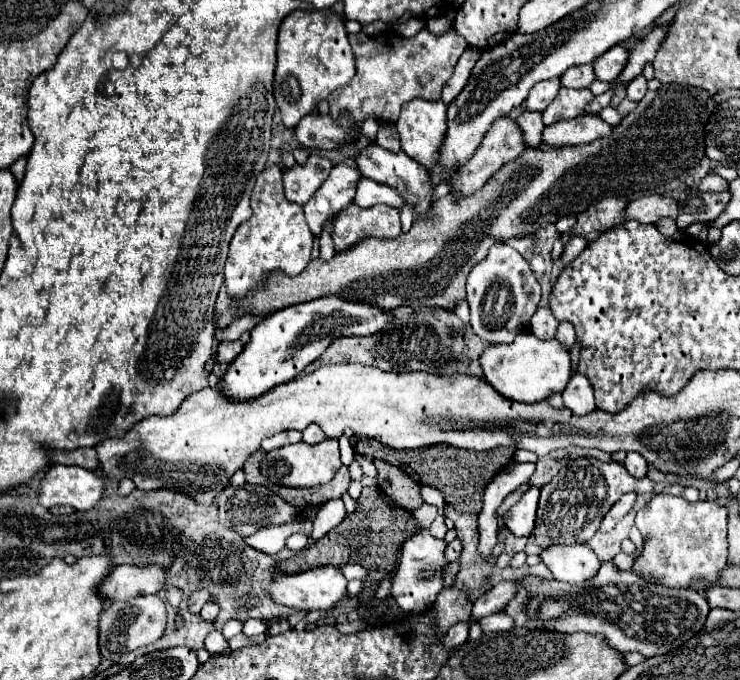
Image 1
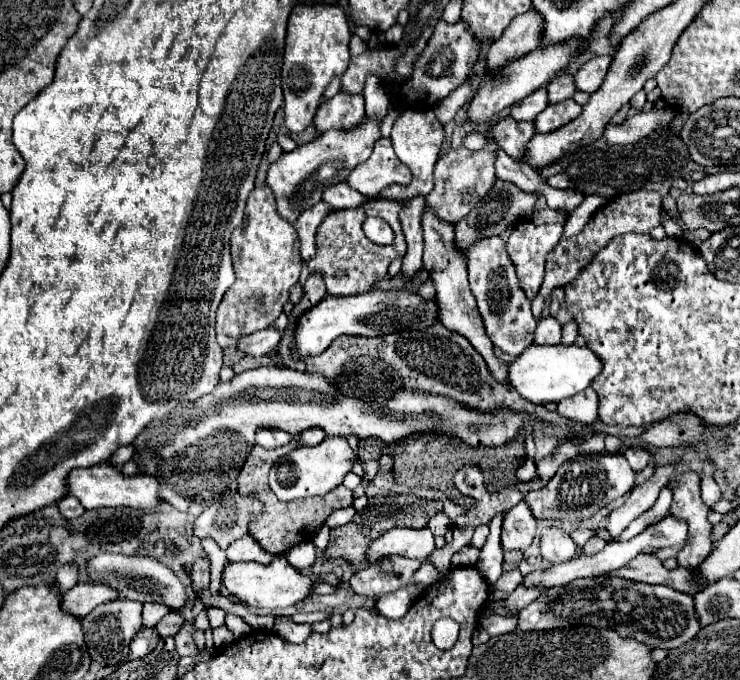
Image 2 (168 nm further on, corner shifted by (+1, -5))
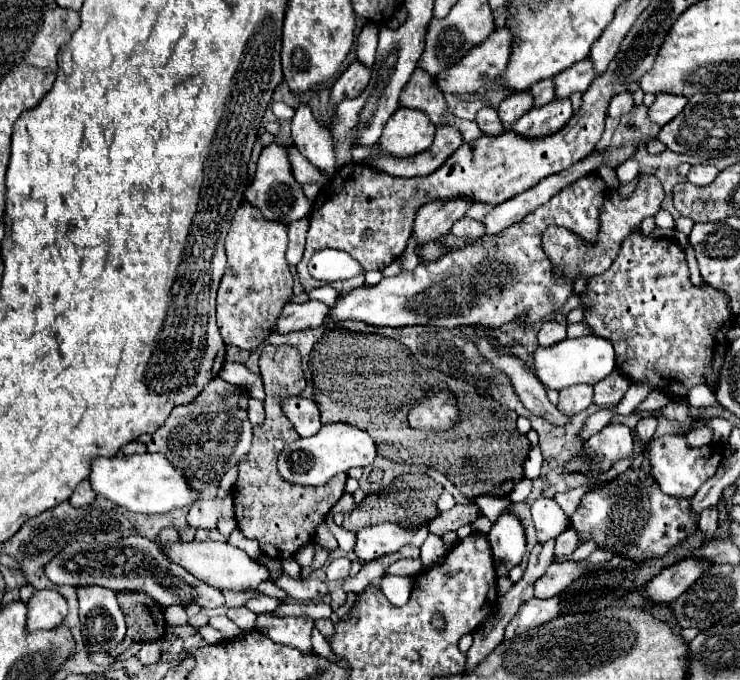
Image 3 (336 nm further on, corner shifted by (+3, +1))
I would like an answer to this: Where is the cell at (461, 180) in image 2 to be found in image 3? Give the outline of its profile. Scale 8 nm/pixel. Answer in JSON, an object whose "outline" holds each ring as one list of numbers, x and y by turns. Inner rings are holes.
{"outline":[[452,198,452,200,432,200,426,206,422,206,414,220,414,232,416,244,430,242,434,238,442,238,450,232,452,224,462,218,470,208,468,198]]}

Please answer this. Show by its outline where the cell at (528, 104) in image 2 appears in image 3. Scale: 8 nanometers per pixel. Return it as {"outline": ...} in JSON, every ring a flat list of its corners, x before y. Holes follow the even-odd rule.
{"outline":[[520,92,520,94,510,94,508,98,502,100,502,104,498,106,498,116,502,126,508,130,524,112,528,112,532,108,532,98,528,92]]}

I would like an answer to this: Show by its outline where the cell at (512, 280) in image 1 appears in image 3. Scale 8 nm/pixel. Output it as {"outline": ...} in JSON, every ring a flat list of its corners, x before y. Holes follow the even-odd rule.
{"outline":[[462,216,458,222,454,222,452,232,456,236,468,236,468,244,470,244,470,242,476,242,484,236,484,226,480,222,472,220,470,216]]}

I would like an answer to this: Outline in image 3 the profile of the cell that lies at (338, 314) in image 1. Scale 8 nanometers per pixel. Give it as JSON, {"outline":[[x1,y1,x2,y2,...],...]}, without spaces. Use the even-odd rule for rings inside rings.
{"outline":[[592,172,574,184,560,190,550,202,528,214,522,222,516,222,514,226,508,226,502,230,502,234,486,236,482,242,468,244,466,248,452,250,450,254,438,258,438,262,432,264,418,264,416,272,400,272,392,278,382,278,380,284,372,288,356,288,348,294,344,294,336,306,330,312,330,318,336,320,362,320,366,324,374,326,414,326,414,324,426,324,426,326,440,326,440,328,456,328,456,326,474,326,480,324,484,328,500,328,506,322,514,322,518,316,526,314,524,328,532,328,536,322,542,322,546,316,556,314,566,300,572,294,574,280,554,280,554,268,546,252,542,250,542,232,550,224,564,226,572,230,576,236,580,236,584,242,596,242,598,236,598,214,602,210,602,200,610,188,606,182,598,176,598,172]]}

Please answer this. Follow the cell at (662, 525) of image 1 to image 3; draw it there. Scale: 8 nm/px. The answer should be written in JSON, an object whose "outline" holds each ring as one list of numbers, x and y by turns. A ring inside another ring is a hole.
{"outline":[[660,436,650,440,650,444,646,446,646,456,650,460,652,474,665,494,690,498,708,478,716,474,722,462,722,446,710,444,702,448,692,448,684,436]]}

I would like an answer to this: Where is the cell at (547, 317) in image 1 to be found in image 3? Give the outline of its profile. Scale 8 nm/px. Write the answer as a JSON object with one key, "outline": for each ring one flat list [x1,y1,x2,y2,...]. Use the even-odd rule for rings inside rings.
{"outline":[[546,320,538,332,540,346,554,346,566,338,566,326,558,324,556,320]]}

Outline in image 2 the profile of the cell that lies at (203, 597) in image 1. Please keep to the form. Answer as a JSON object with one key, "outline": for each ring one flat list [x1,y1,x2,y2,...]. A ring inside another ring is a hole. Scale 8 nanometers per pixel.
{"outline":[[198,560,192,566,192,590,196,594,196,600,200,600,200,592,208,588,210,584,210,566,206,560]]}

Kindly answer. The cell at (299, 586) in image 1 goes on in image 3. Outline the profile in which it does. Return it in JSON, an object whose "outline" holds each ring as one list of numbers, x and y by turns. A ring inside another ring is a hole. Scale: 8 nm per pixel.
{"outline":[[180,540,174,544,162,544,162,552,166,554,166,558,170,558,170,562,186,568,190,574,194,574,198,580,214,586,214,588,230,588,230,590,258,590,258,584,266,578,270,578,270,572,266,566,254,562,246,552,242,552,240,548,228,544,228,542,212,542,212,540]]}

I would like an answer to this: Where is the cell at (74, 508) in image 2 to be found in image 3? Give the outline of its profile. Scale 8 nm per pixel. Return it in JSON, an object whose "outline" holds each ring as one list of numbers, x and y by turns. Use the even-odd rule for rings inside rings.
{"outline":[[84,480,84,482,78,484,78,488,74,490,74,494,70,496,70,504,74,504,74,506,86,506,86,504,90,504,94,498,96,498,96,496,94,496,94,490,92,490,92,486,90,486,90,480]]}

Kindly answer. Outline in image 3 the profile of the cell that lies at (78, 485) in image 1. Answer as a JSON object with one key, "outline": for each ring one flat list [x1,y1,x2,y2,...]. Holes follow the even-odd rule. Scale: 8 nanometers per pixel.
{"outline":[[134,454,134,456,114,456,114,458,96,458,92,462,90,472,92,490,96,494,102,494,116,502,118,506,124,506,130,512,142,512,142,514,164,514,172,508,186,508,192,506,200,492,194,490,188,480,184,478,178,468,168,462,164,454]]}

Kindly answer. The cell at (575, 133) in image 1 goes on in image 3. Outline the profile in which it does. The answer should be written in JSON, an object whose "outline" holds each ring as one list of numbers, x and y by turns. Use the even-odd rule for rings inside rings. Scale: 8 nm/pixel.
{"outline":[[658,94,656,102,650,108,650,120,656,122,658,126,664,126,666,122,670,122,674,116,678,116,682,112,682,108,686,106,686,98,684,96,672,96,672,94]]}

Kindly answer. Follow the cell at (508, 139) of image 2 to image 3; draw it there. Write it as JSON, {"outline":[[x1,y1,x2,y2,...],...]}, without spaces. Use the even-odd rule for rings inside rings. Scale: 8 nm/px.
{"outline":[[486,106,482,108,478,114,476,114,476,122,478,122,478,128,482,130,482,134,492,134,492,136,498,136,504,132,502,124,500,124,500,118,496,114,496,110,492,106]]}

